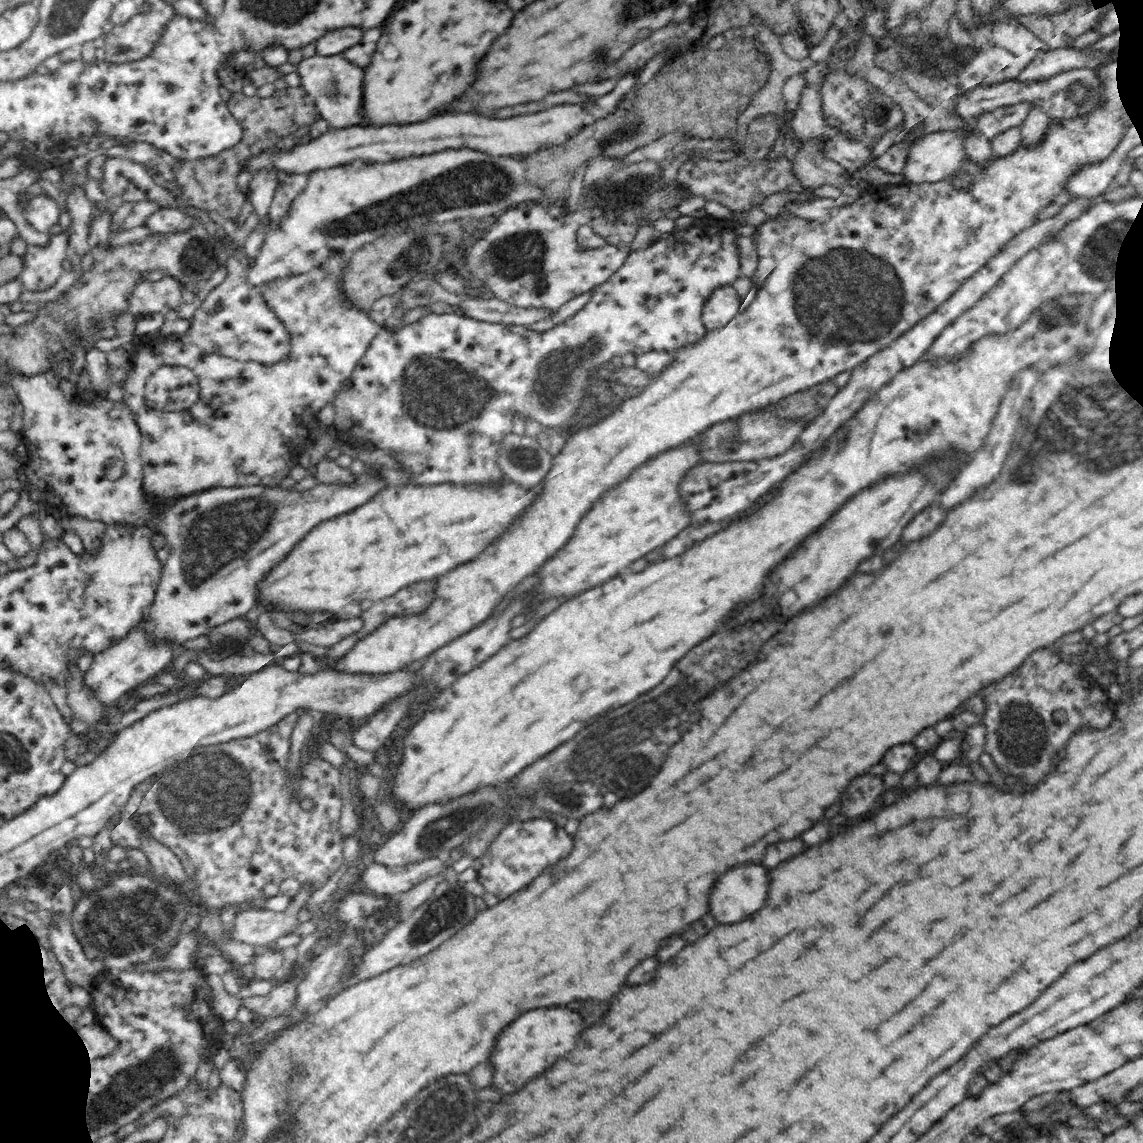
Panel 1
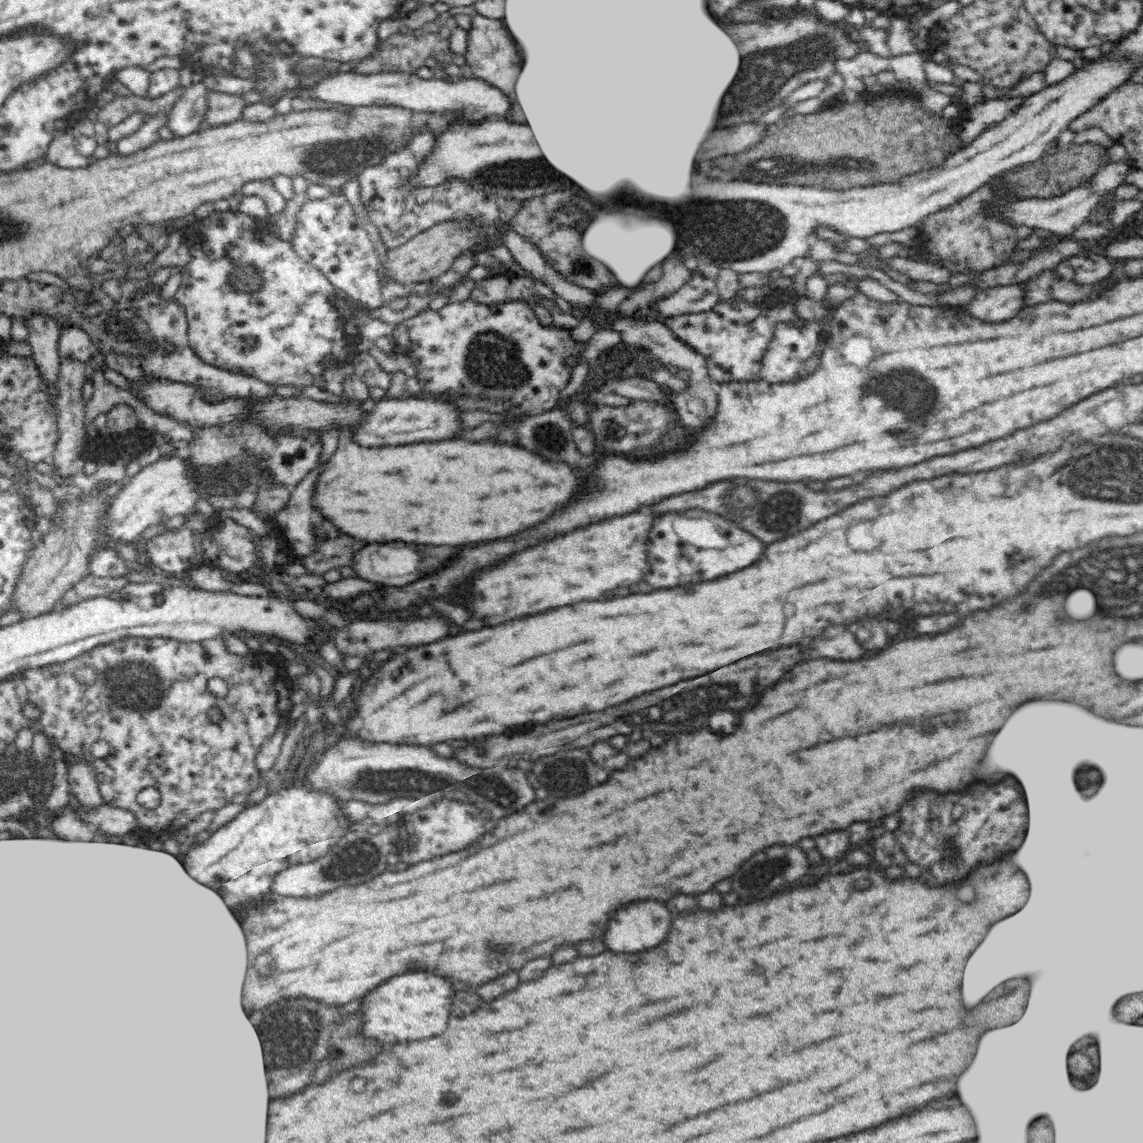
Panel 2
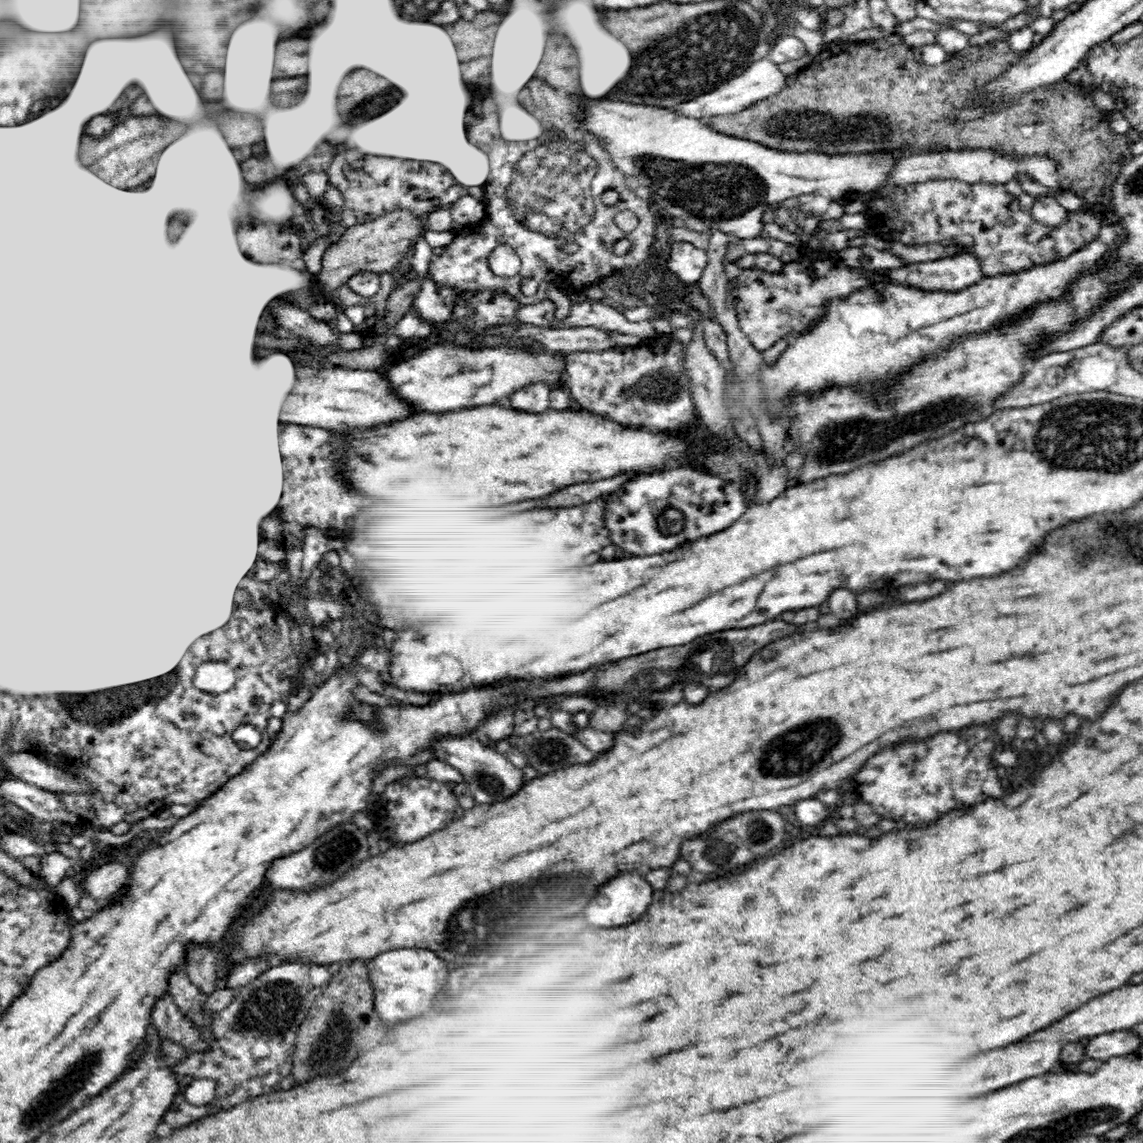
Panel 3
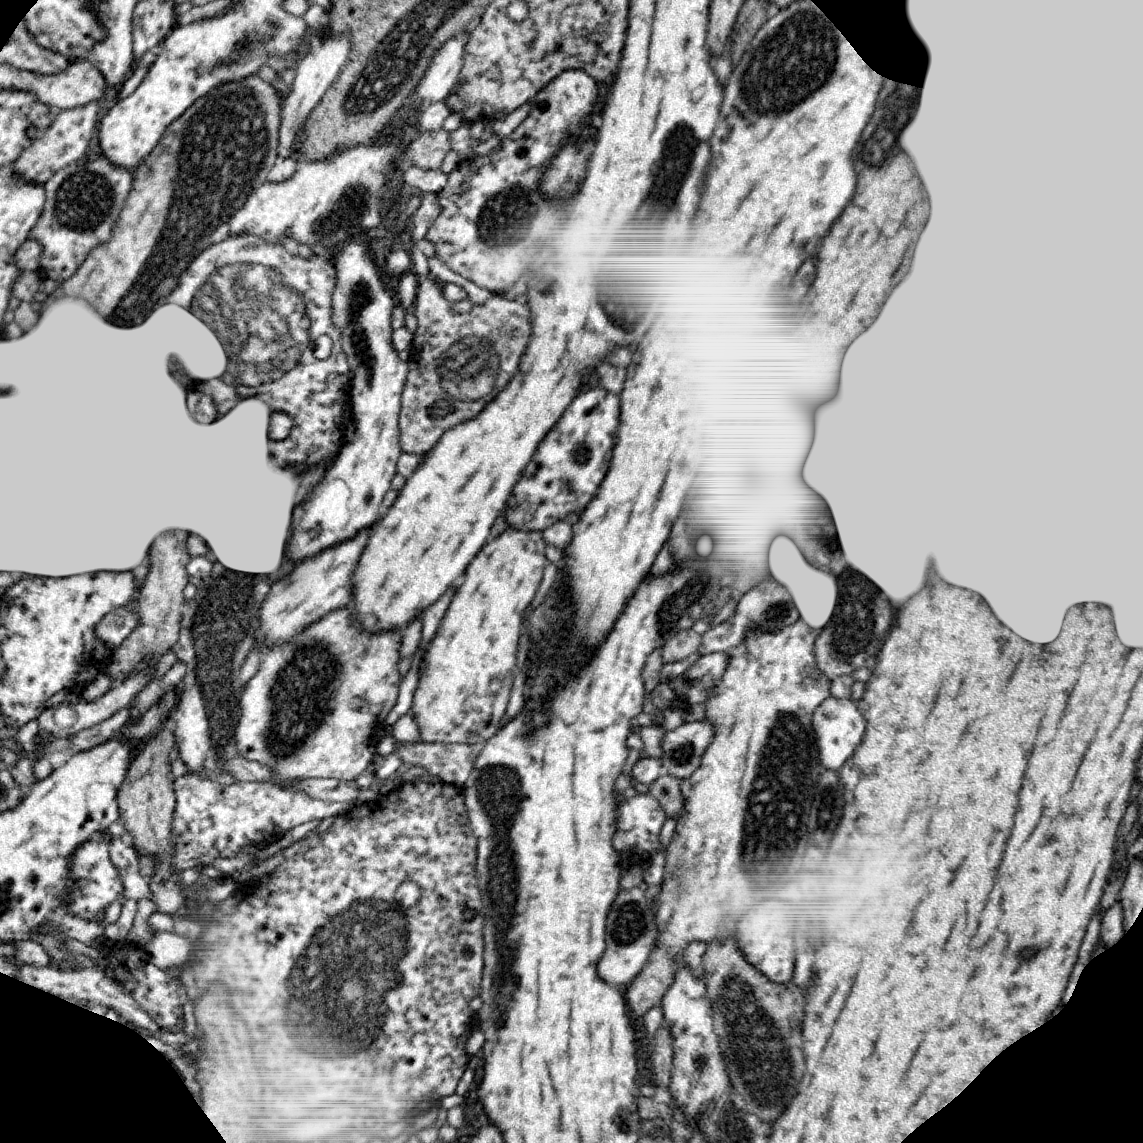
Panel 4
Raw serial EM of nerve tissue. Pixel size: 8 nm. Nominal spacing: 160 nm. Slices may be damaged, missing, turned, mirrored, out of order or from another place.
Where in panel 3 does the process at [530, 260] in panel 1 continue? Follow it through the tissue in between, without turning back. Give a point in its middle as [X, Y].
[688, 262]

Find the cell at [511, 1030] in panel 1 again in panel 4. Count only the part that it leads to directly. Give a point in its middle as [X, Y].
[766, 936]

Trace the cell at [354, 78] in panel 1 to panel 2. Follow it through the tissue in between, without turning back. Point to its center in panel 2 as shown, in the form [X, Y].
[492, 55]

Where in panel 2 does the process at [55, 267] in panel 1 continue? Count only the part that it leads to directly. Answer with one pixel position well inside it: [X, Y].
[148, 135]

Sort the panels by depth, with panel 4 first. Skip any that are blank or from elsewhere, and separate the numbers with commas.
4, 3, 2, 1

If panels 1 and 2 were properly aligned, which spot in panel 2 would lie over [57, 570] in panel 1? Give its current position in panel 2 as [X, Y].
[82, 415]

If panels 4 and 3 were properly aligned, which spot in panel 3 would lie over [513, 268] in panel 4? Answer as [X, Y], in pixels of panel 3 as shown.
[767, 352]

